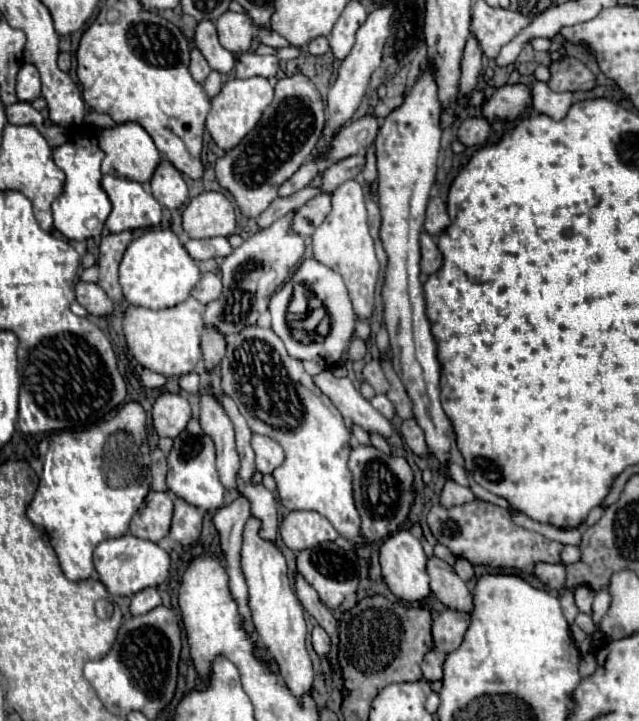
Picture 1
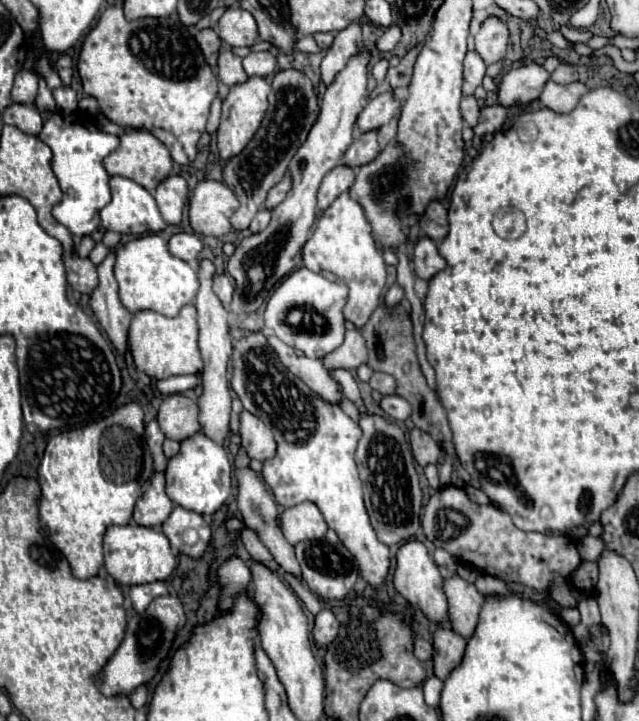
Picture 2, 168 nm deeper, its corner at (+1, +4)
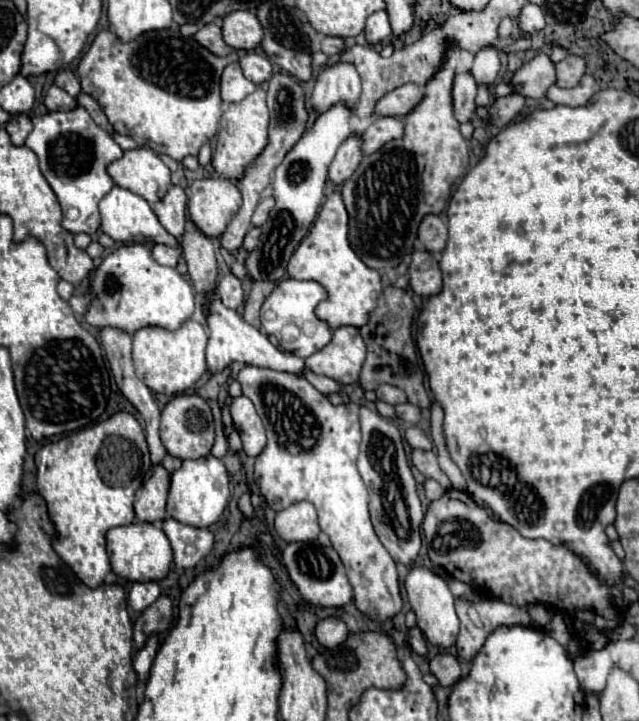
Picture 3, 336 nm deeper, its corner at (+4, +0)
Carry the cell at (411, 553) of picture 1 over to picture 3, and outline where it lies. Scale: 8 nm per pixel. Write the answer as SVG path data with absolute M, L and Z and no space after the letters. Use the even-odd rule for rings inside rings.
M414 565L406 575L404 587L408 593L410 607L416 613L416 623L422 629L422 633L426 635L426 639L434 645L440 645L440 647L454 645L460 621L454 611L454 595L450 593L446 581L440 575L436 575L434 571L426 569L424 565Z

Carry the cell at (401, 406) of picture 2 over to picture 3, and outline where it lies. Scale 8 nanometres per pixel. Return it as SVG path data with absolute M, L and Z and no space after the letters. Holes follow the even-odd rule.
M410 403L396 405L394 409L396 409L398 419L402 419L402 421L404 421L404 423L408 423L408 425L418 423L418 419L420 419L420 409L418 409L418 407L414 407L414 405L410 405Z

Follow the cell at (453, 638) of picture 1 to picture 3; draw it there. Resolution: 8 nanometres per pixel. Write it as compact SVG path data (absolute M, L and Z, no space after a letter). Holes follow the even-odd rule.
M438 653L430 661L430 671L432 671L432 675L438 679L438 683L442 687L452 687L462 675L460 659L454 657L452 653Z

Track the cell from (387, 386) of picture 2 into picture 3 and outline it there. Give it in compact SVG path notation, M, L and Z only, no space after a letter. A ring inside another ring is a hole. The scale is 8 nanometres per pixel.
M380 385L376 389L376 397L380 401L386 401L390 405L398 405L398 403L406 403L406 393L394 385Z

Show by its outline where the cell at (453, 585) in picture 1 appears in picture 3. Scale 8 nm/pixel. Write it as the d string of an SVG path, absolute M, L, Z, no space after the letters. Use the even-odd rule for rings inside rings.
M458 597L456 613L460 619L456 649L458 657L466 661L470 661L478 653L488 633L494 631L498 625L532 625L524 609L504 603L500 599L468 601L464 597Z

